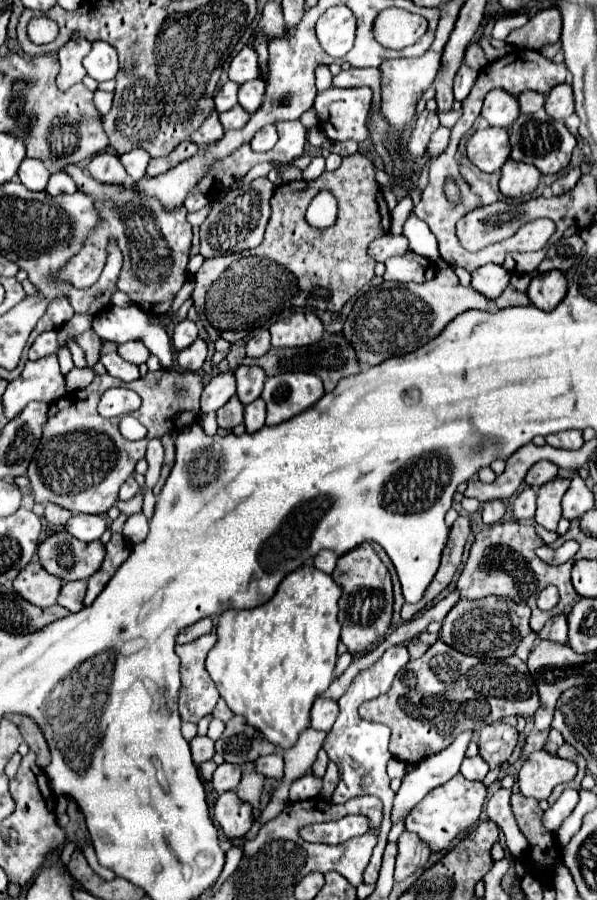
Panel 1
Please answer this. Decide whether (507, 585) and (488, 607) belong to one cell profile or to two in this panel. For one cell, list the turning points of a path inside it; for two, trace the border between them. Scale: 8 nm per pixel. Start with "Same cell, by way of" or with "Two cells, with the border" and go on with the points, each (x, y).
Two cells, with the border (461, 599), (476, 600), (487, 596), (504, 596), (518, 603), (525, 603), (531, 609), (529, 624), (533, 632)

